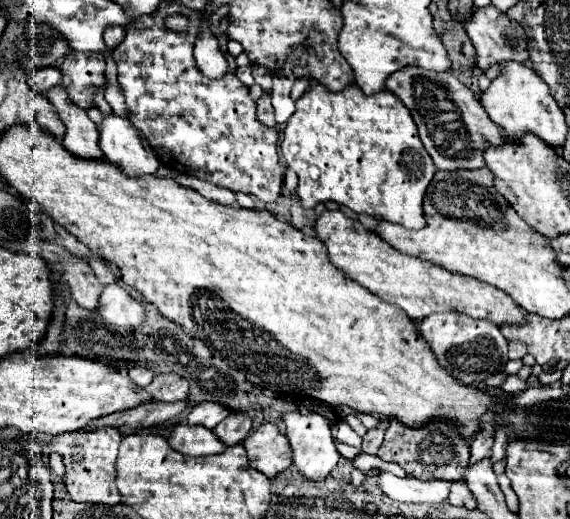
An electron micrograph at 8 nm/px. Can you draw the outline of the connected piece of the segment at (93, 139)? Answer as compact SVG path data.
M54 86L48 92L48 100L54 104L60 120L66 126L62 146L82 158L102 158L102 150L98 146L98 126L88 118L86 110L74 106L62 86Z

